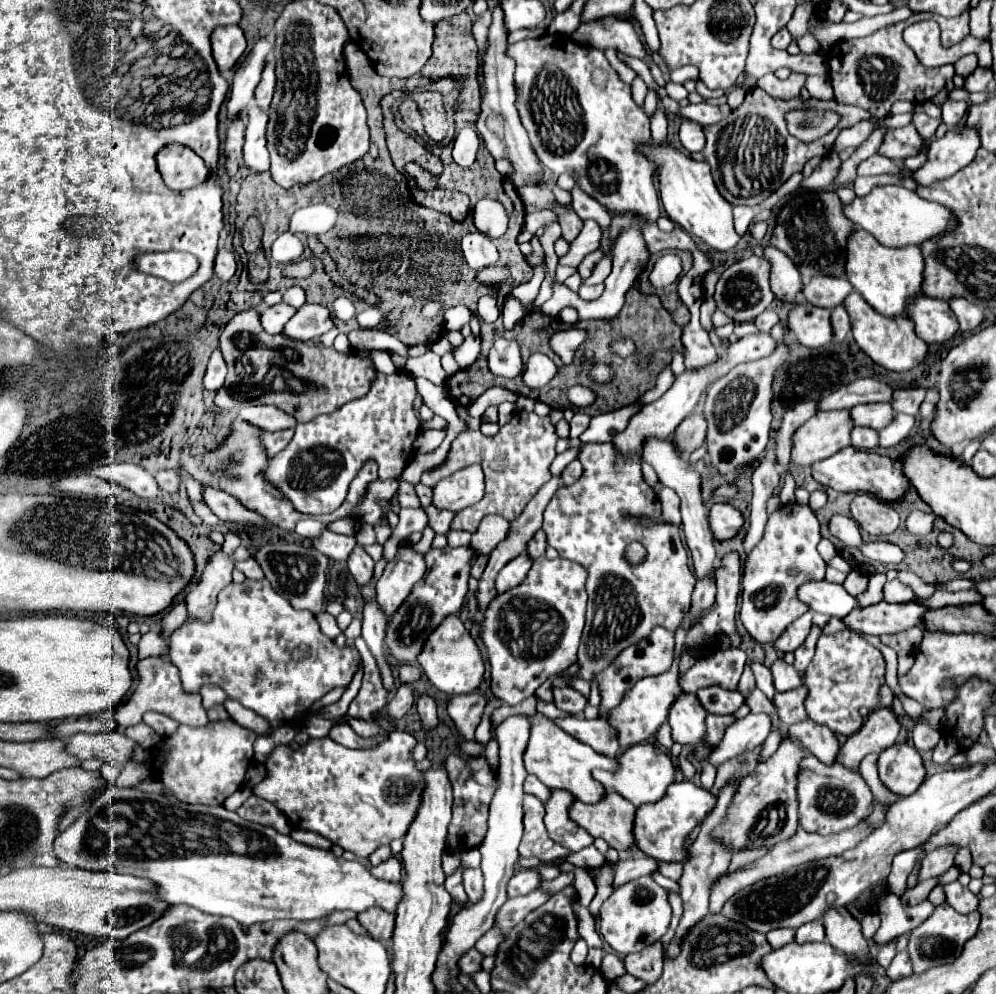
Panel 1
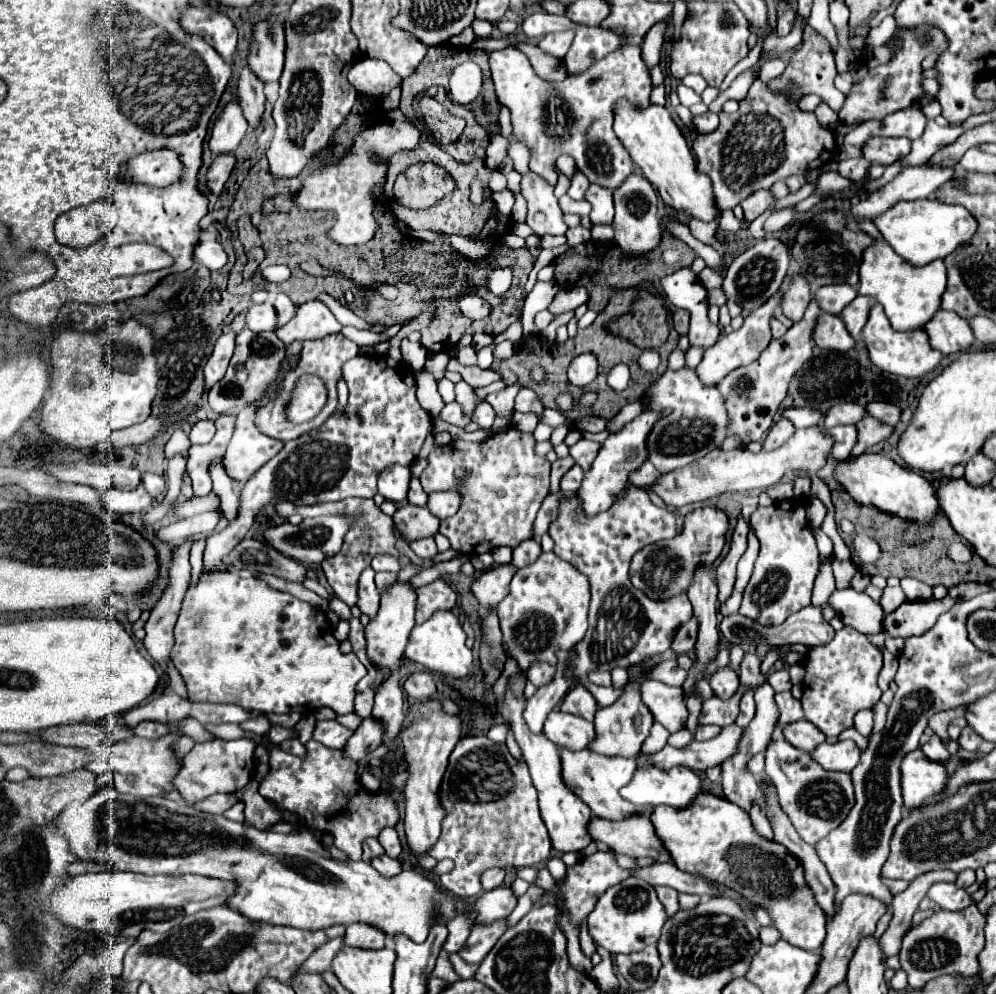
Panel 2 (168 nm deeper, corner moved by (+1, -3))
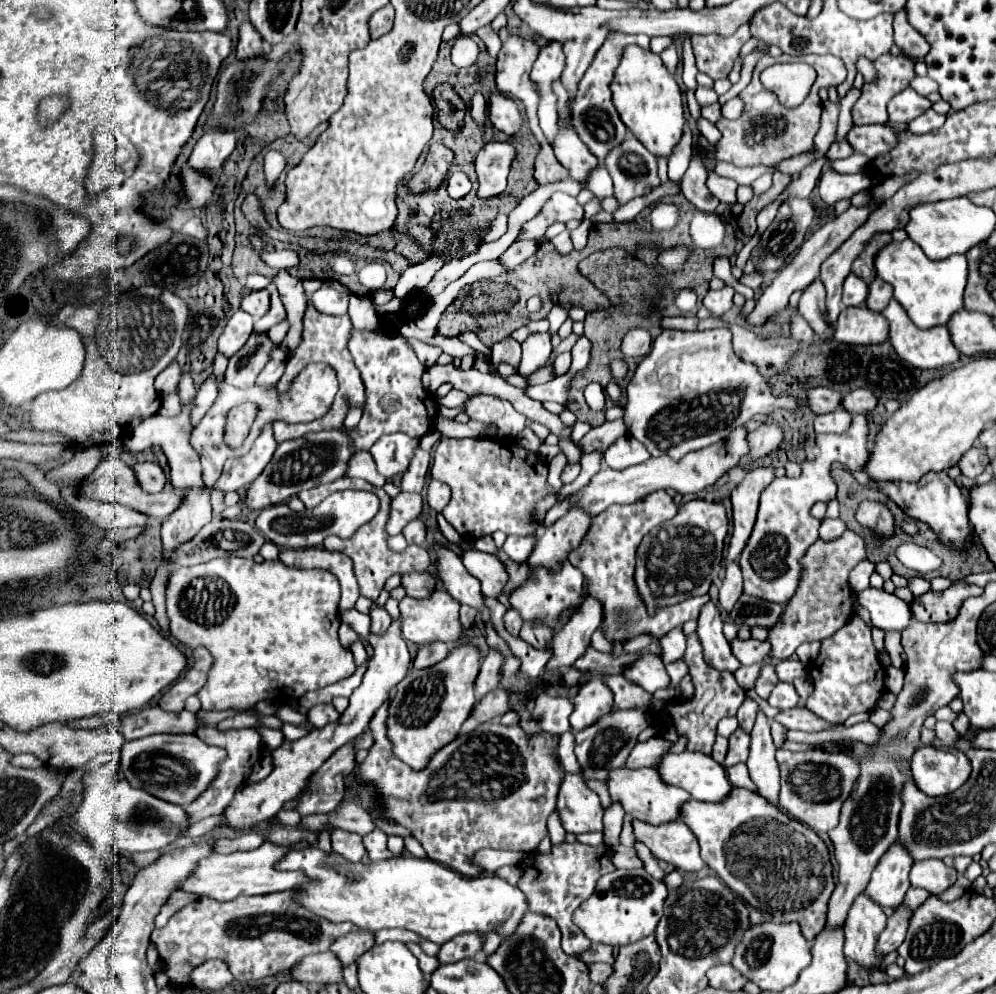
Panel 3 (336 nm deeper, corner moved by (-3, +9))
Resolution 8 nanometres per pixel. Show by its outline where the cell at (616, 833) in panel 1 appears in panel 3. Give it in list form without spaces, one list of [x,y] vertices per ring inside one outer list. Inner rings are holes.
[[[634,820],[634,836],[644,842],[656,858],[666,860],[678,870],[700,872],[706,862],[700,858],[700,846],[692,830],[684,822],[666,822],[664,826],[654,826],[648,822]]]

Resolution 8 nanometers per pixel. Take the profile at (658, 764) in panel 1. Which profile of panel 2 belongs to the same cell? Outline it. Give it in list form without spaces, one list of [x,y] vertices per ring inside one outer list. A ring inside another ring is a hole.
[[[658,766],[636,768],[632,782],[620,790],[620,796],[636,806],[688,806],[700,794],[700,778],[684,766],[662,770]]]

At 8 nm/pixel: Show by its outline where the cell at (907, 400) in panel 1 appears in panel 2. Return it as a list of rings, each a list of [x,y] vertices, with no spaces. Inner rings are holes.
[[[870,402],[866,406],[866,410],[870,412],[870,416],[880,418],[892,426],[896,426],[900,422],[900,414],[902,414],[902,410],[892,402]]]

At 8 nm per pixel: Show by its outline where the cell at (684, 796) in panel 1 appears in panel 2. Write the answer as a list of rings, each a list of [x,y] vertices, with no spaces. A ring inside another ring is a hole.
[[[698,794],[692,804],[680,810],[672,806],[656,806],[650,820],[676,868],[690,874],[702,874],[750,902],[772,906],[772,914],[776,914],[774,926],[782,932],[784,940],[802,950],[822,950],[826,916],[820,906],[816,906],[812,890],[808,890],[804,882],[800,862],[796,862],[784,846],[760,838],[752,830],[750,816],[744,810],[738,810],[726,798]]]

